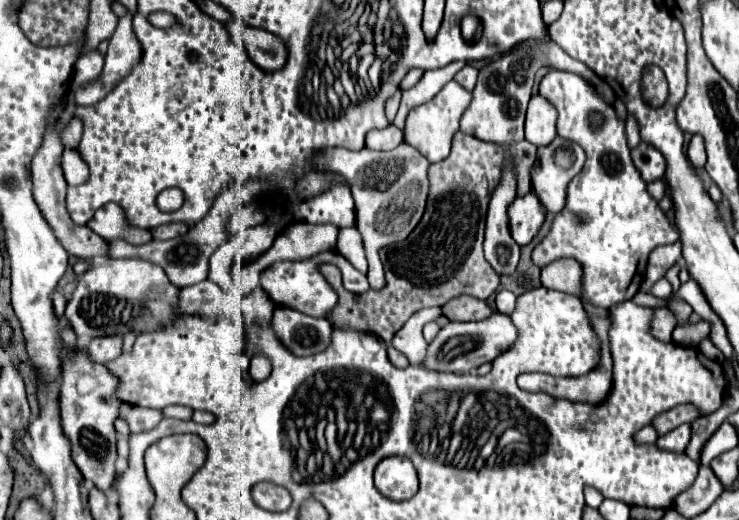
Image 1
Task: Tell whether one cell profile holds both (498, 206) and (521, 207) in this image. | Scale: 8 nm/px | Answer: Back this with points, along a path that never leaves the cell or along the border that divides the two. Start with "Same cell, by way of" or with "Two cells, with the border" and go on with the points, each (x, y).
Two cells, with the border (517, 197), (512, 202), (512, 205), (511, 207), (509, 207), (508, 210), (508, 226), (512, 238), (521, 247)

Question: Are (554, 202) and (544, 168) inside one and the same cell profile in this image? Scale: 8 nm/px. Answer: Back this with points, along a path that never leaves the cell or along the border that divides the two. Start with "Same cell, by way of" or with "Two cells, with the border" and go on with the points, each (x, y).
Same cell, by way of (550, 185)

